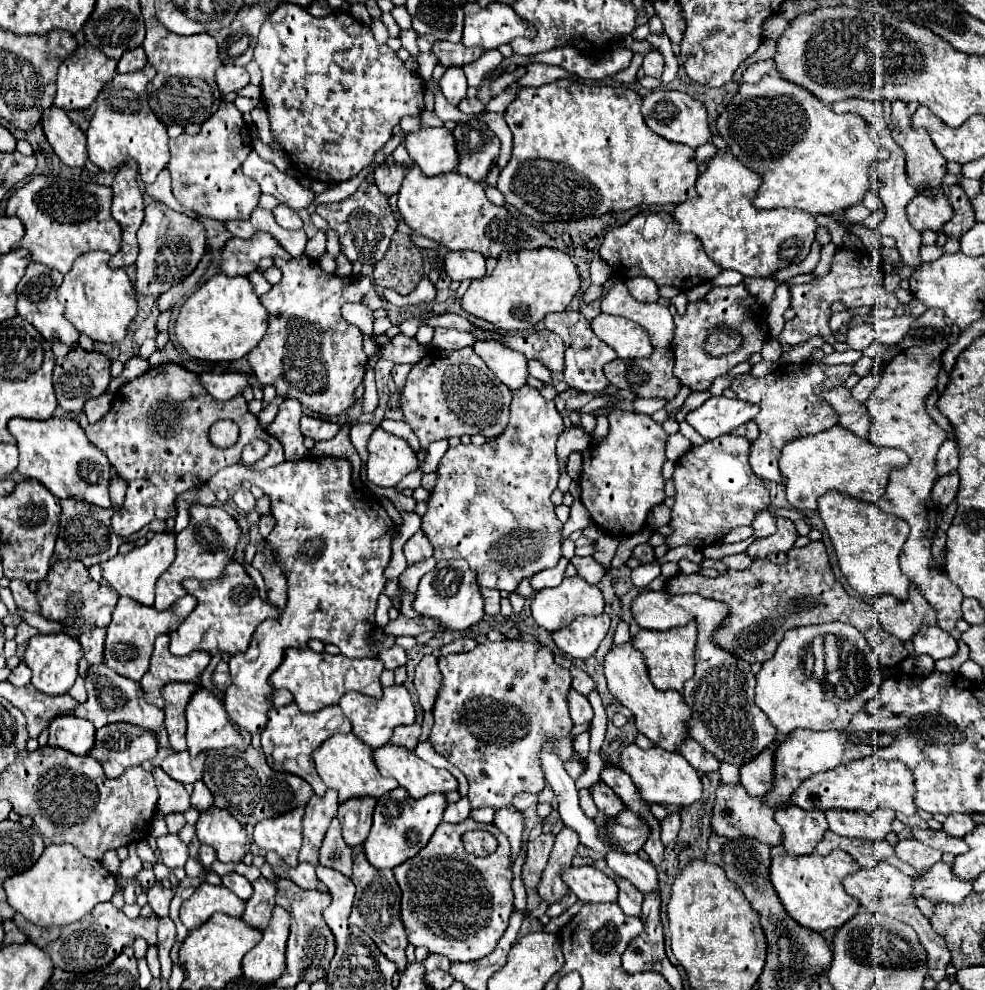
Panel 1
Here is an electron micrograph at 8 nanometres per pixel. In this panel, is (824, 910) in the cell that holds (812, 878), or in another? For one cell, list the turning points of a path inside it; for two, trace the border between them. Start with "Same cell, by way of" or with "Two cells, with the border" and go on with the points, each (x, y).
Same cell, by way of (822, 892)

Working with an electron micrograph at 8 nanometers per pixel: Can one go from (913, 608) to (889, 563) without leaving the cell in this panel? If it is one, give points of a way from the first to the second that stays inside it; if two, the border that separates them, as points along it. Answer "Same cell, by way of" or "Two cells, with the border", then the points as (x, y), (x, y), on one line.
Two cells, with the border (873, 601), (876, 597), (888, 594), (895, 597), (899, 602), (906, 602), (910, 585)

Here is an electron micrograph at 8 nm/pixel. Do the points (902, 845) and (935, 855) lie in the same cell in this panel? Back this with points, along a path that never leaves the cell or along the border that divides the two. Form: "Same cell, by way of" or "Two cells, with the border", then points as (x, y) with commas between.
Same cell, by way of (919, 848)

